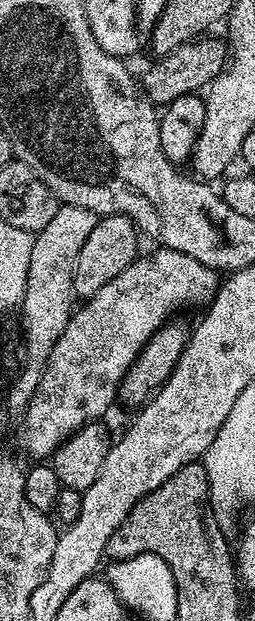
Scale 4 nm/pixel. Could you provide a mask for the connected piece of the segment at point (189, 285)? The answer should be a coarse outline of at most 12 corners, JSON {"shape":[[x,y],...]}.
{"shape":[[134,258],[70,314],[17,442],[48,459],[104,419],[147,340],[219,274]]}

